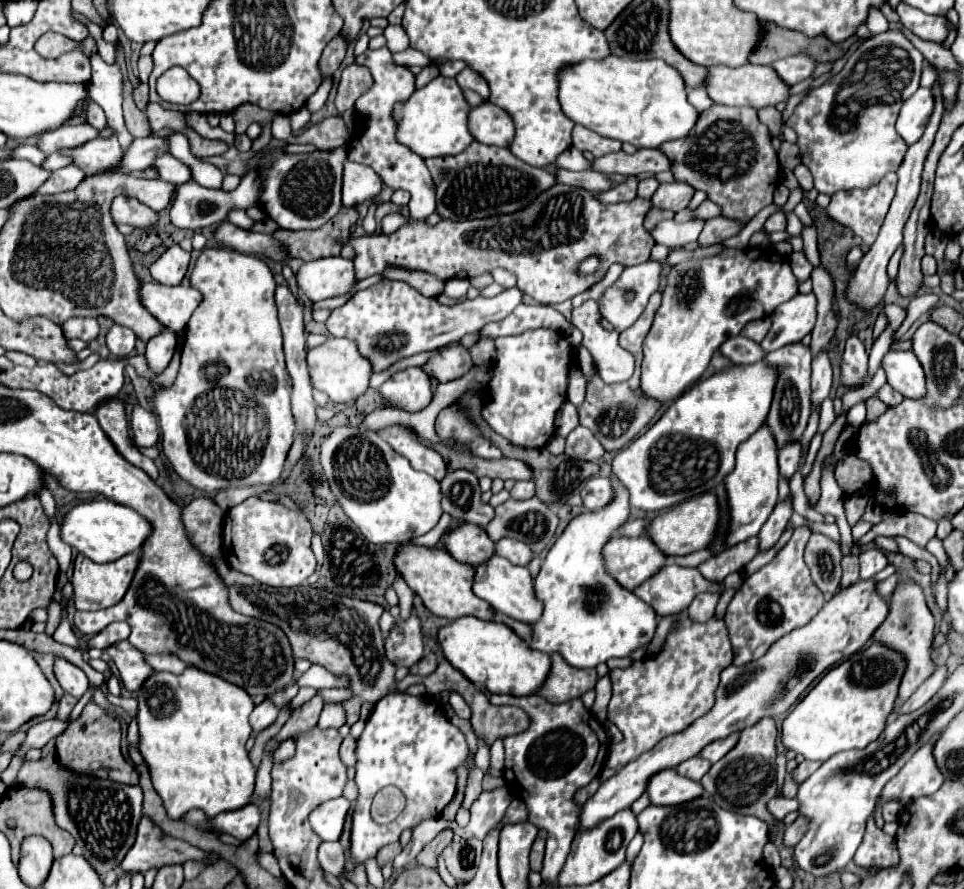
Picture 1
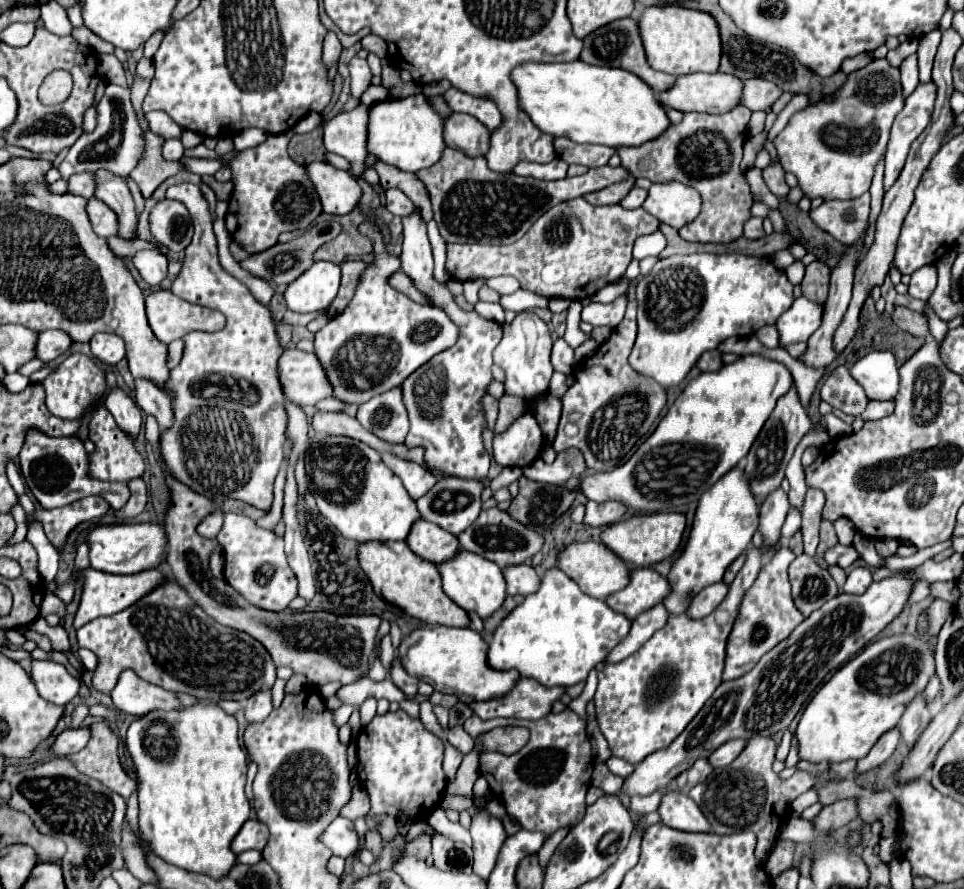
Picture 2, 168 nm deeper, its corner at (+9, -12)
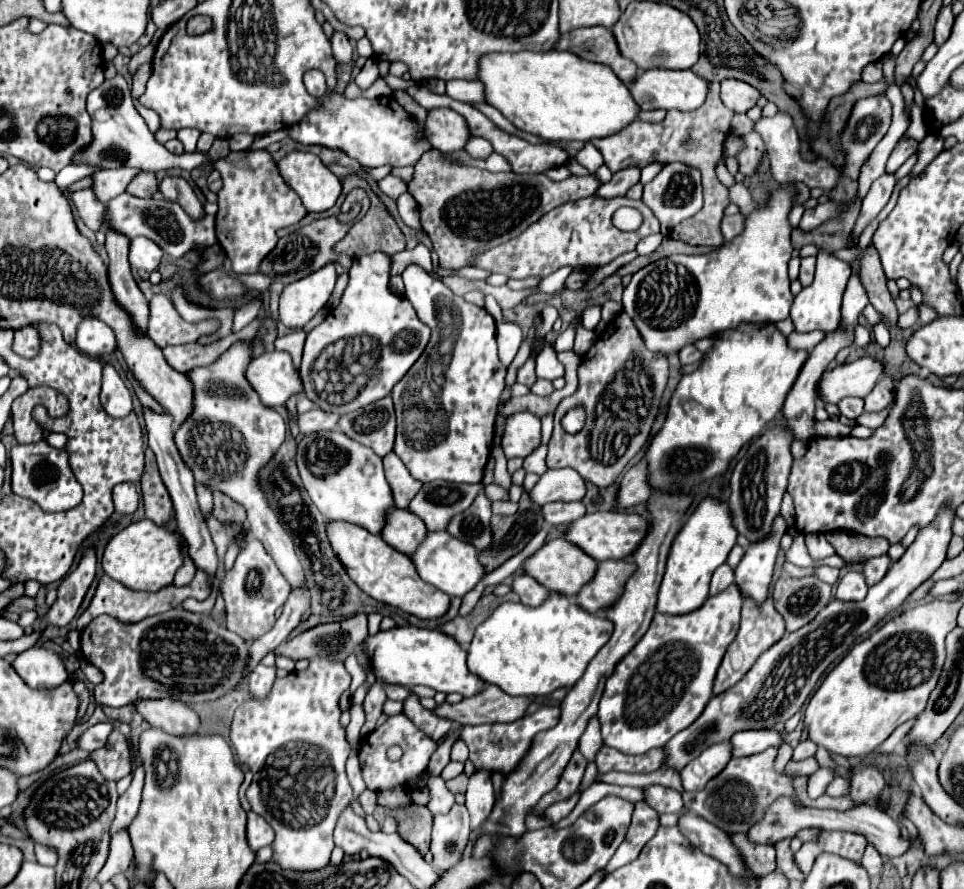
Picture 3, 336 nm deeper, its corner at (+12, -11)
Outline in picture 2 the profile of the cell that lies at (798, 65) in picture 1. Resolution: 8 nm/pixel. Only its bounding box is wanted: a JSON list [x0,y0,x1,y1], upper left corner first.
[740,78,782,110]

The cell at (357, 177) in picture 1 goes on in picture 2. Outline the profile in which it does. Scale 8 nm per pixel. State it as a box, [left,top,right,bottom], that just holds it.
[304,162,362,214]

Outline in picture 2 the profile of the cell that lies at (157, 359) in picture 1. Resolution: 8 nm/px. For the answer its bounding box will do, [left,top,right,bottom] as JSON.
[134,380,174,430]

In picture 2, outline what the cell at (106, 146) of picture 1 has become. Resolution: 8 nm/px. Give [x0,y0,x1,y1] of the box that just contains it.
[96,172,138,240]

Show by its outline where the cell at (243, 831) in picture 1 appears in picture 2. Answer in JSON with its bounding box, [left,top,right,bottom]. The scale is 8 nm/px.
[232,820,270,854]

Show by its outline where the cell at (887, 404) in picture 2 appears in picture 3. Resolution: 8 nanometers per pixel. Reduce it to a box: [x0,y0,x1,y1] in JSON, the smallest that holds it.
[865,375,895,413]

